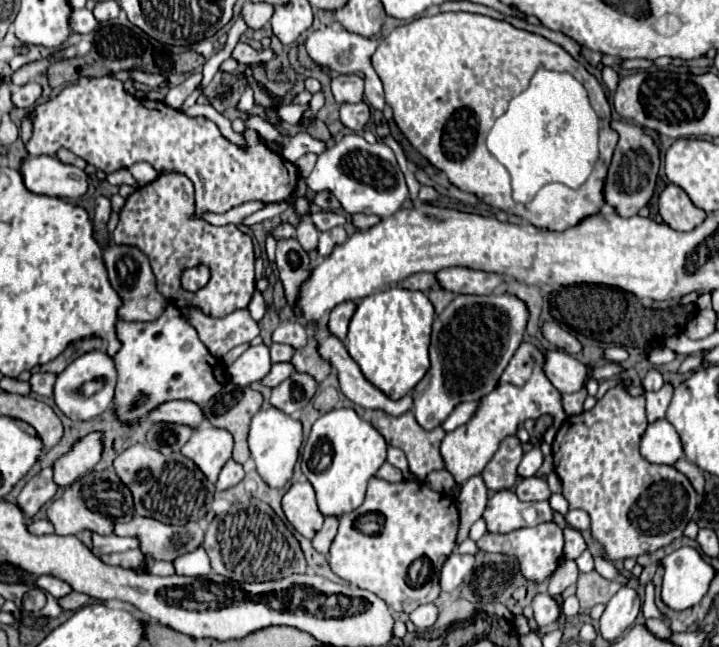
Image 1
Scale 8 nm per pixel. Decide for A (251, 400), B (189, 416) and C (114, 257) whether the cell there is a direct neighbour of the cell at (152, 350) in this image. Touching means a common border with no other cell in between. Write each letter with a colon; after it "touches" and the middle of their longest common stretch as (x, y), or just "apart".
A: touches (215, 395)
B: touches (172, 400)
C: touches (145, 321)

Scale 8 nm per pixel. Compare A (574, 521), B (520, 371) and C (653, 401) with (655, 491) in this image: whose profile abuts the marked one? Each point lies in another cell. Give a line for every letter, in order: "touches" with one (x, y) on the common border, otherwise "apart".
A: touches (585, 512)
B: touches (562, 422)
C: touches (644, 408)

